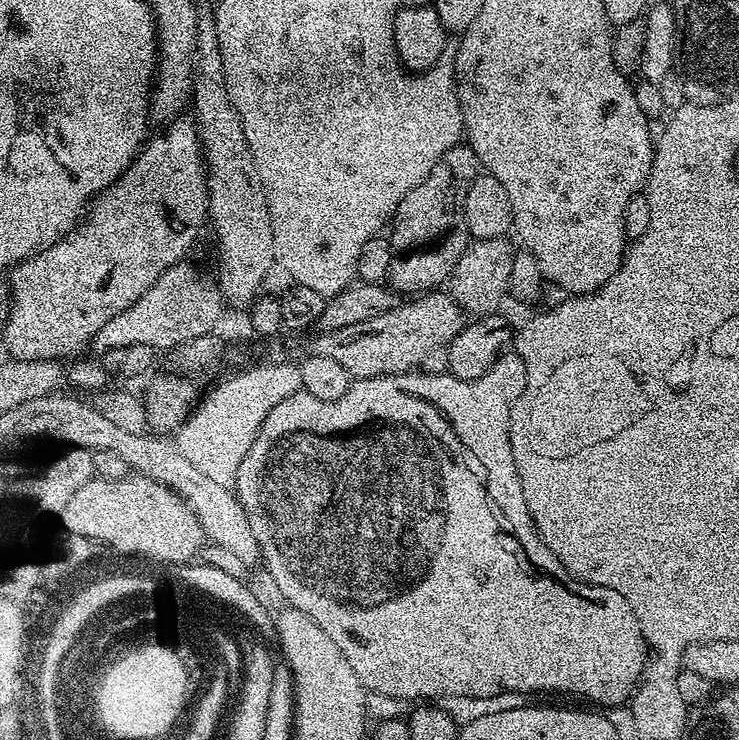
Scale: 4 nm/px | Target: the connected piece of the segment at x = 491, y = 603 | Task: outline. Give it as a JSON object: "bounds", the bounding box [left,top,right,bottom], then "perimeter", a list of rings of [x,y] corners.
{"bounds":[234,350,650,706],"perimeter":[[[514,350],[505,351],[487,374],[477,379],[478,398],[480,398],[480,450],[478,450],[478,458],[480,458],[486,472],[464,472],[464,470],[460,472],[460,470],[454,470],[454,466],[450,468],[448,458],[444,462],[444,450],[446,452],[452,450],[450,440],[456,438],[456,432],[454,432],[452,424],[448,424],[448,422],[442,424],[442,420],[440,420],[442,408],[436,402],[432,402],[432,400],[428,400],[420,394],[396,390],[396,386],[392,386],[388,382],[392,382],[392,375],[353,379],[351,386],[346,390],[346,394],[342,394],[342,398],[338,398],[334,402],[322,402],[303,390],[296,392],[290,398],[278,402],[278,406],[274,406],[274,410],[270,410],[270,414],[266,414],[266,422],[262,422],[246,458],[242,458],[242,462],[236,471],[234,492],[246,510],[250,520],[250,530],[254,532],[254,538],[258,540],[260,547],[260,560],[262,565],[264,564],[265,570],[268,571],[269,578],[276,583],[277,590],[288,599],[287,603],[291,607],[297,608],[302,614],[310,617],[328,635],[330,642],[334,642],[334,646],[338,646],[338,650],[342,650],[346,662],[350,662],[350,670],[354,670],[354,674],[358,674],[358,678],[364,683],[365,689],[369,693],[377,692],[380,696],[393,696],[396,700],[416,700],[412,702],[428,702],[436,698],[432,696],[444,695],[477,696],[478,699],[484,700],[487,696],[500,696],[503,692],[557,692],[560,696],[577,696],[580,700],[589,700],[592,703],[589,705],[592,706],[600,706],[596,704],[620,704],[624,699],[627,701],[633,695],[637,685],[641,683],[646,665],[650,660],[650,645],[642,634],[639,618],[636,617],[636,613],[626,602],[626,598],[622,598],[622,594],[618,594],[618,590],[610,590],[606,586],[594,586],[588,584],[585,580],[577,580],[576,577],[570,575],[566,566],[562,566],[562,562],[558,562],[558,558],[554,558],[554,554],[546,546],[546,542],[542,542],[542,538],[532,522],[530,510],[526,506],[526,498],[522,494],[522,482],[518,478],[518,466],[514,462],[514,450],[510,442],[510,426],[512,425],[514,402],[519,400],[520,395],[526,390],[526,362],[522,362],[522,358]]]}

